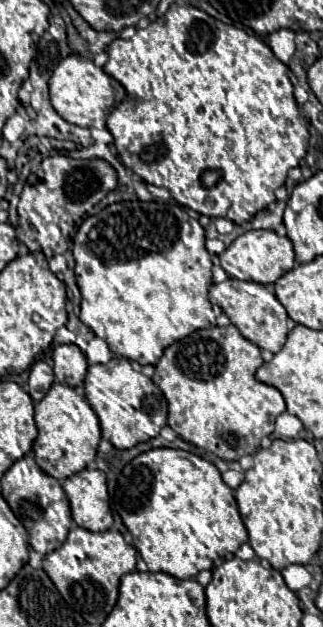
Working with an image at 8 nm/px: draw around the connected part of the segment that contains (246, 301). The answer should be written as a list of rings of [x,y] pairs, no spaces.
[[[227,278],[225,282],[213,284],[209,288],[209,302],[219,304],[223,312],[229,316],[229,320],[239,328],[239,332],[249,342],[273,354],[283,348],[285,338],[287,338],[287,310],[281,306],[275,294],[271,294],[263,284]]]

